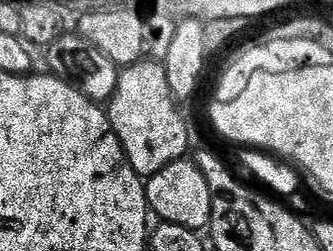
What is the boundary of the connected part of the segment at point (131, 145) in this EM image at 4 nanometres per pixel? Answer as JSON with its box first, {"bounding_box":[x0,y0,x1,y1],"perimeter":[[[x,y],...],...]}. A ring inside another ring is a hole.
{"bounding_box":[108,60,190,180],"perimeter":[[[143,60],[119,73],[116,92],[108,103],[110,123],[126,153],[126,160],[143,180],[160,168],[181,162],[187,157],[190,130],[181,114],[180,103],[168,84],[168,72],[161,61]]]}

